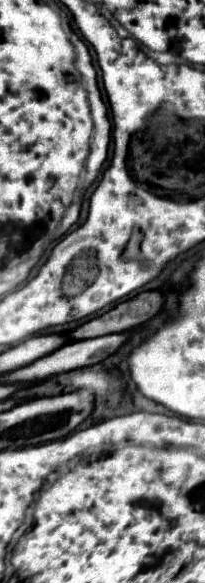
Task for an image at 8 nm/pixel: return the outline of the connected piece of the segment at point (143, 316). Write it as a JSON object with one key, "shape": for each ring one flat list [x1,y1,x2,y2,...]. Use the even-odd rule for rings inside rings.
{"shape":[[143,291,131,299,115,305,107,313,83,323,81,327,77,327,71,333,71,339,81,341,81,339,89,339,89,337,119,333,119,331,139,327,139,325,147,323,151,317,155,317,163,309,163,305,165,305,165,297,159,291]]}

